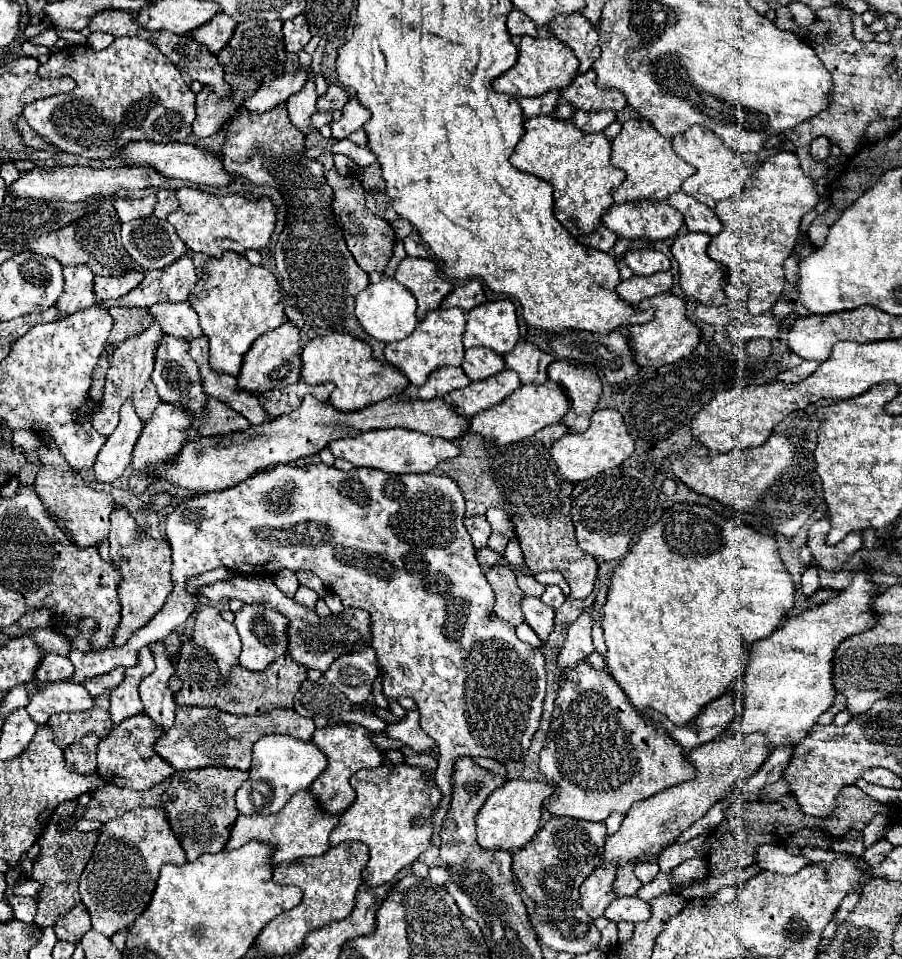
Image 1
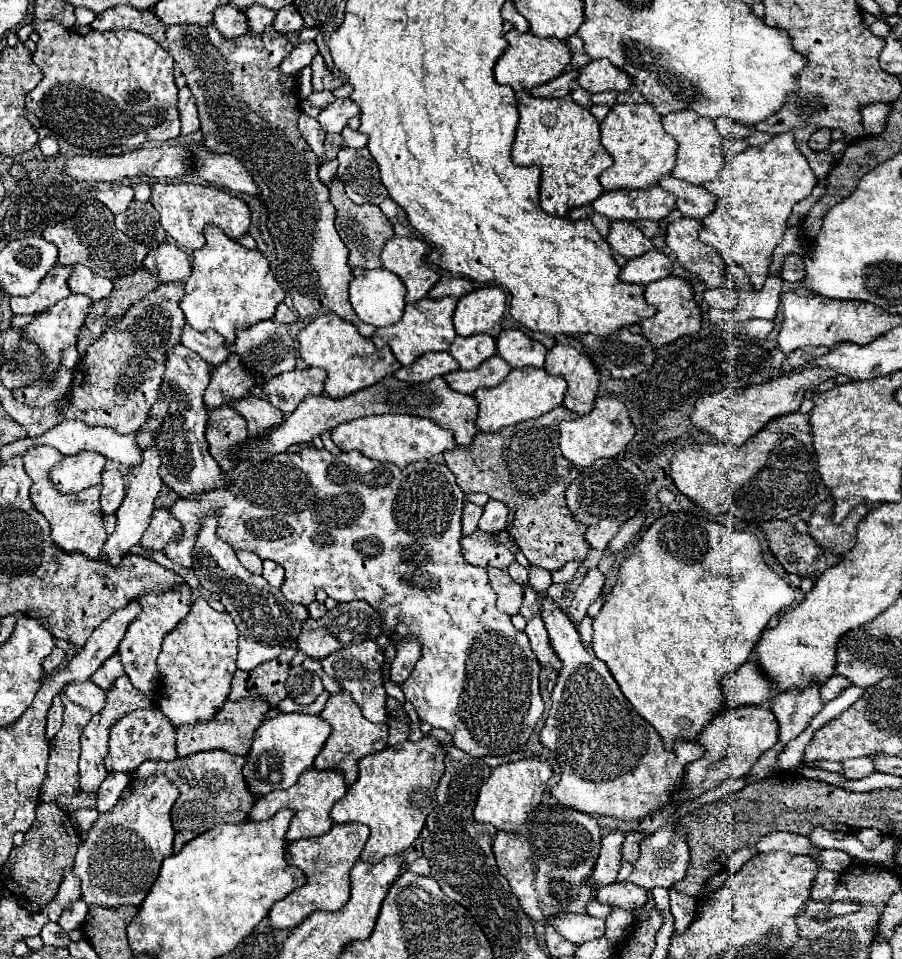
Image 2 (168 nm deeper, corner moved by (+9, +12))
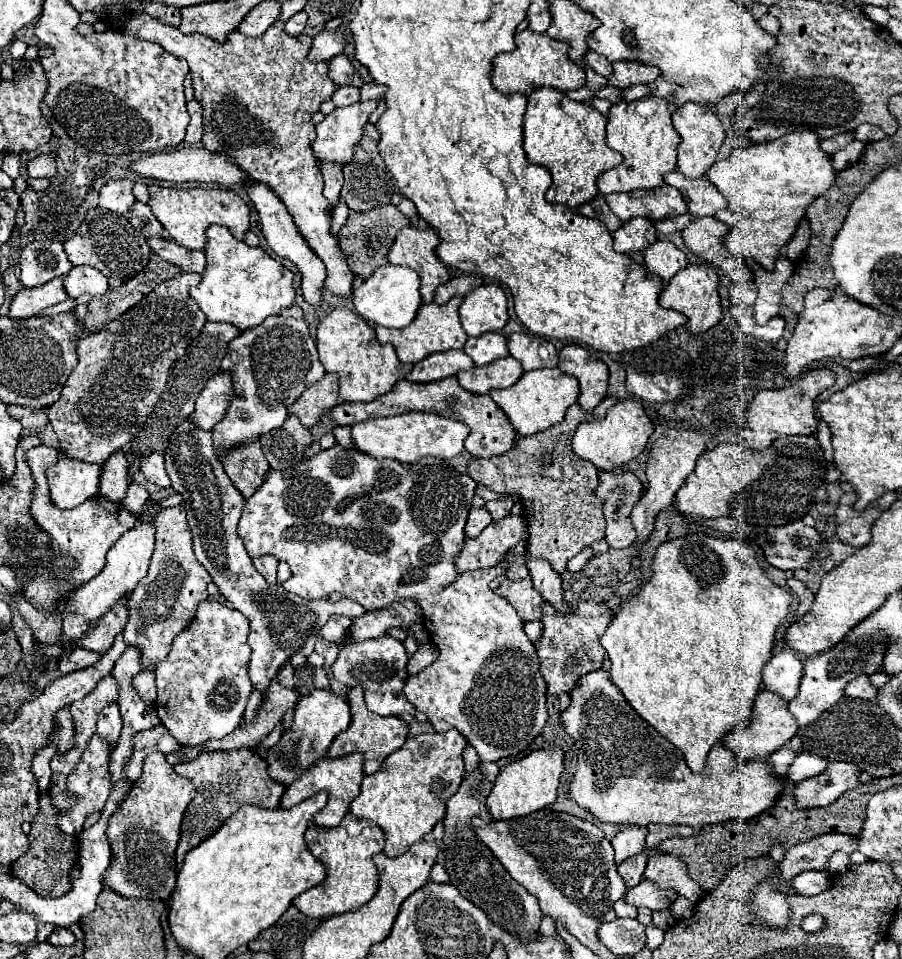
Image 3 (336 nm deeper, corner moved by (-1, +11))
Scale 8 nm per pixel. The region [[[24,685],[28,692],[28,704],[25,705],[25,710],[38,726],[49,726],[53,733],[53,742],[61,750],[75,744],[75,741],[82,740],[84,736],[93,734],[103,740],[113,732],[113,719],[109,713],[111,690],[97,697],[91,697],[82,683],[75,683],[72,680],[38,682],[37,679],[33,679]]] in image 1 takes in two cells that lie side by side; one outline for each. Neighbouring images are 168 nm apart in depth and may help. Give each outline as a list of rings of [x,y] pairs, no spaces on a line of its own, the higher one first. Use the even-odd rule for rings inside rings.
[[[33,679],[24,685],[28,692],[28,704],[24,708],[38,726],[46,725],[50,716],[58,712],[86,711],[94,706],[94,697],[82,683]]]
[[[111,690],[94,697],[94,706],[86,711],[58,712],[50,716],[46,726],[53,733],[53,742],[61,750],[65,750],[75,741],[82,740],[84,736],[93,734],[106,739],[114,730],[110,709]]]

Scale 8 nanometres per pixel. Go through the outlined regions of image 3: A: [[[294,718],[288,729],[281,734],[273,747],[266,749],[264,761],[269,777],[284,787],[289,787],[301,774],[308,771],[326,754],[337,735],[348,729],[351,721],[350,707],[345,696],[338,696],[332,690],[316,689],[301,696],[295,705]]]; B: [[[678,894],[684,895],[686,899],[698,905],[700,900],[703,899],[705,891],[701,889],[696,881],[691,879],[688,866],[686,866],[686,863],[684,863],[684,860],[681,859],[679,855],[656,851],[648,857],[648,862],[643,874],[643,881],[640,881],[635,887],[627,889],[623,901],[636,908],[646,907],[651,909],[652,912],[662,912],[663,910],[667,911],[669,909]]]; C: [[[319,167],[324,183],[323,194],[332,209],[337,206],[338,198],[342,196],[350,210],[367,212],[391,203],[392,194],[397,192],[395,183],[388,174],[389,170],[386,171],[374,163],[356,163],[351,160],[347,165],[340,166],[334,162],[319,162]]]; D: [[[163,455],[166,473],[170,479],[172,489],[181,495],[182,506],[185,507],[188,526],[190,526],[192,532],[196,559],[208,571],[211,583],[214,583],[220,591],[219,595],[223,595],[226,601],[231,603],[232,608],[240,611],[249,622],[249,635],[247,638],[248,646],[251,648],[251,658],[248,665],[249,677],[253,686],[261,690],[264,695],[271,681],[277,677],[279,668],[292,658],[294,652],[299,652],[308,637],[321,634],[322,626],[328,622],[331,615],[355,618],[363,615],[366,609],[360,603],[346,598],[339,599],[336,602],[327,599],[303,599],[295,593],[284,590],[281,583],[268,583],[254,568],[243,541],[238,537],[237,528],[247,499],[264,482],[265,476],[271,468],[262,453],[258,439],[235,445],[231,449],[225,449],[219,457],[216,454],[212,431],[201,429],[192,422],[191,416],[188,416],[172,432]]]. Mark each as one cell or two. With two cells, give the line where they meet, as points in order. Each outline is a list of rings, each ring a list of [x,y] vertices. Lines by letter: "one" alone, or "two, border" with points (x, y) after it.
A: one
B: two, border (643, 879), (649, 880), (660, 888), (672, 888), (678, 893)
C: two, border (341, 166), (342, 181), (341, 195)
D: two, border (220, 457), (227, 476), (246, 499)

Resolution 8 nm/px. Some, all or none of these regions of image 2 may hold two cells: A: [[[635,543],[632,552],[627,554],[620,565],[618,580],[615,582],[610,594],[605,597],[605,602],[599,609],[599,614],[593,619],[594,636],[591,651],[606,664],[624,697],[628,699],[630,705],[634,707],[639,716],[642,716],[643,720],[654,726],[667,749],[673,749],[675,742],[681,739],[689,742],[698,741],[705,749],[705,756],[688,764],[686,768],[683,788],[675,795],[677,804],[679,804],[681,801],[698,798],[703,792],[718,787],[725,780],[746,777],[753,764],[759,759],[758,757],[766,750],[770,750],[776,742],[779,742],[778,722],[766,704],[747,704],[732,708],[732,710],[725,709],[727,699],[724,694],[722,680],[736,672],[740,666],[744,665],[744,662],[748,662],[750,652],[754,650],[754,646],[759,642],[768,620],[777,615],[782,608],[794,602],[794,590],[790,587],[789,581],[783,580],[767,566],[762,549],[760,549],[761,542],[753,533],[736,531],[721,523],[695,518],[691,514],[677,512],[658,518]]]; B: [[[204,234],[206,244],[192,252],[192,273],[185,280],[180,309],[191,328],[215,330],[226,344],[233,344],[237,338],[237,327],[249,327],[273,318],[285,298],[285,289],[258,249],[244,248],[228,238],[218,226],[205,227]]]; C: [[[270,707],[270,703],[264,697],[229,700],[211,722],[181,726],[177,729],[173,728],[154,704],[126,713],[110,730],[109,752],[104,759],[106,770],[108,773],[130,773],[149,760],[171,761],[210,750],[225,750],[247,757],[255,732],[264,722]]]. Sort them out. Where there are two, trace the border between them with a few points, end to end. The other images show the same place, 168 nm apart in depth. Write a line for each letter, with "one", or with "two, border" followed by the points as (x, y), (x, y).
A: two, border (724, 709), (701, 730), (696, 738), (697, 740)
B: one
C: two, border (176, 729), (175, 750), (179, 756)

